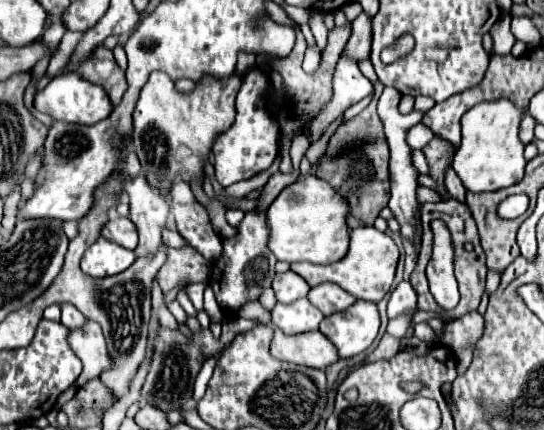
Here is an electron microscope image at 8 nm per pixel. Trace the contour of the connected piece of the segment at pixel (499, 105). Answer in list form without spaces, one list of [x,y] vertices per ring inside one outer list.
[[[508,98],[488,100],[472,106],[462,116],[462,144],[454,154],[452,168],[460,176],[466,190],[492,192],[512,186],[524,178],[524,144],[518,138],[520,120],[526,108],[518,108]]]

